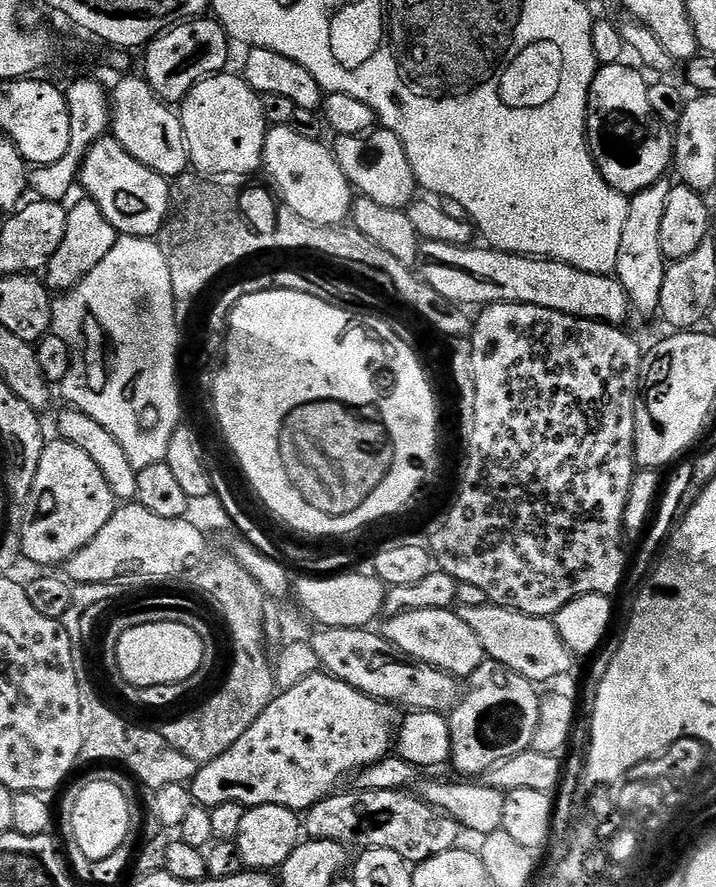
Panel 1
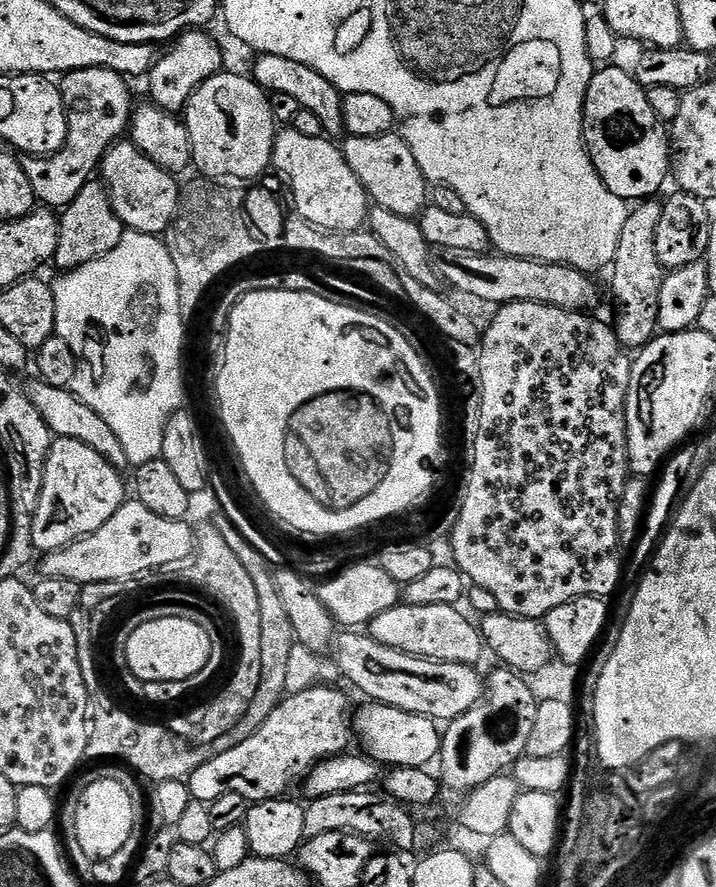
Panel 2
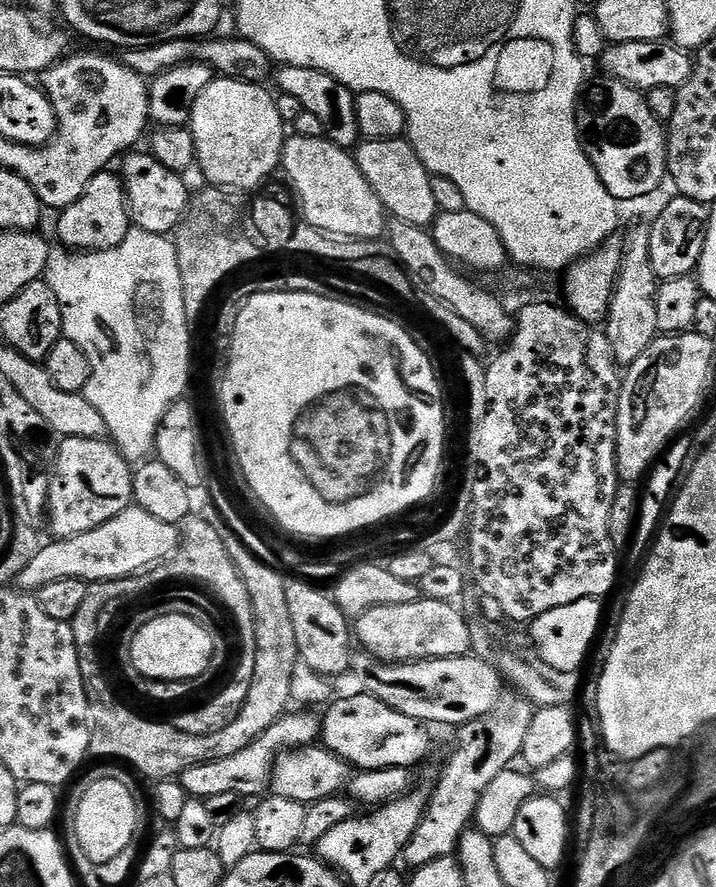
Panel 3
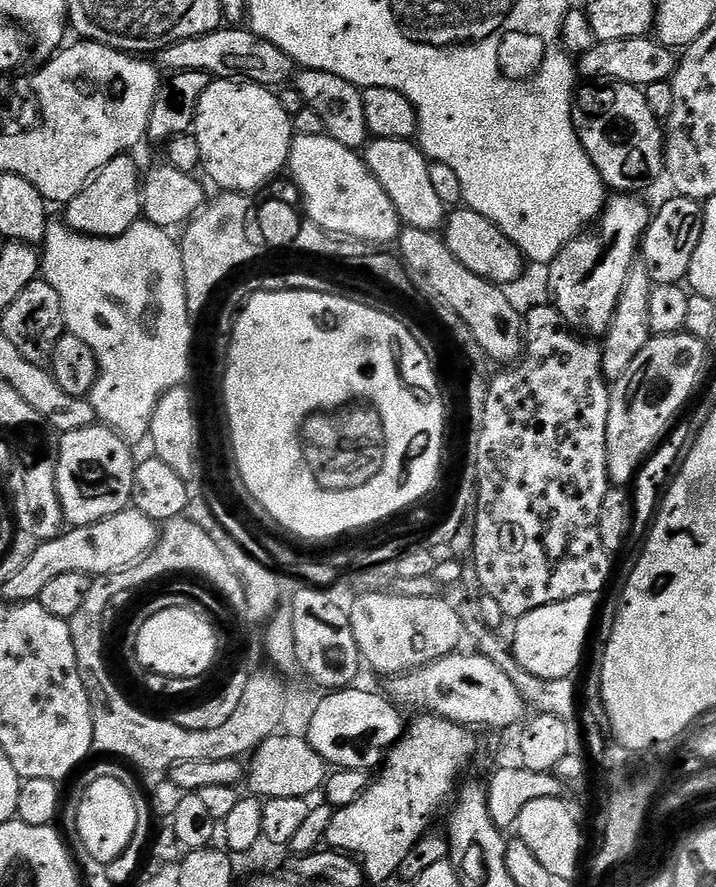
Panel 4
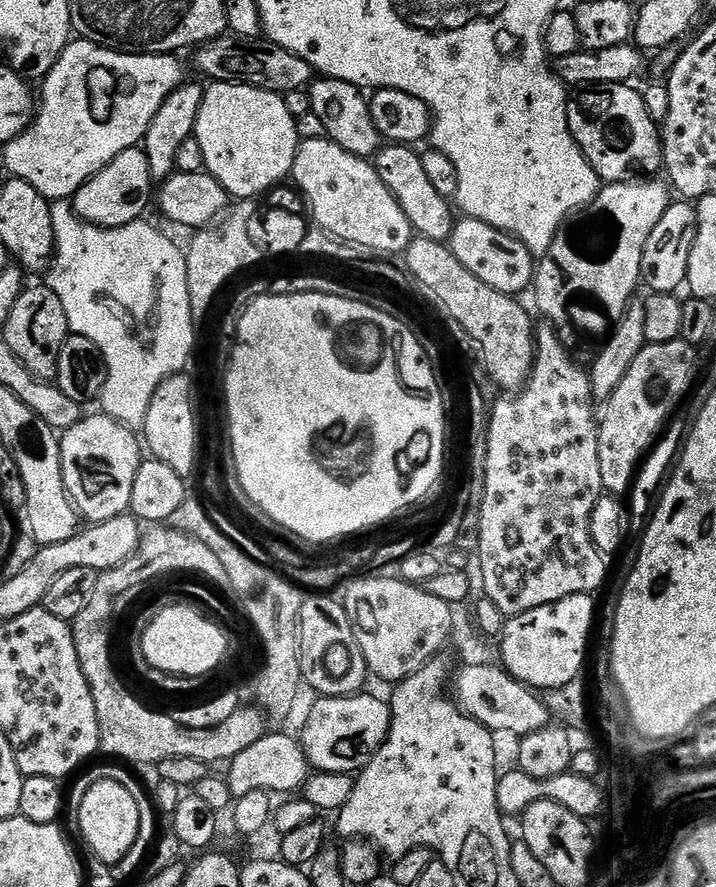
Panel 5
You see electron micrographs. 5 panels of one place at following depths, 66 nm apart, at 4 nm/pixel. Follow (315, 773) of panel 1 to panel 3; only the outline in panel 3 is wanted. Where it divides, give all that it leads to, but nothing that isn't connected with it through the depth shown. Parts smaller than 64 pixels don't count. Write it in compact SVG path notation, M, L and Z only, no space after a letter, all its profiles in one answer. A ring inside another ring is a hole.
M292 710L283 715L280 720L274 722L268 730L266 730L252 745L246 746L244 750L233 754L228 758L222 758L221 761L210 761L205 764L192 765L179 776L179 782L189 797L199 798L203 801L208 800L214 794L230 794L231 792L238 797L247 798L247 796L259 797L261 793L269 787L272 778L273 764L276 757L281 752L286 752L289 749L303 749L308 745L315 745L322 736L322 720L319 715L315 716L315 711L312 710Z

